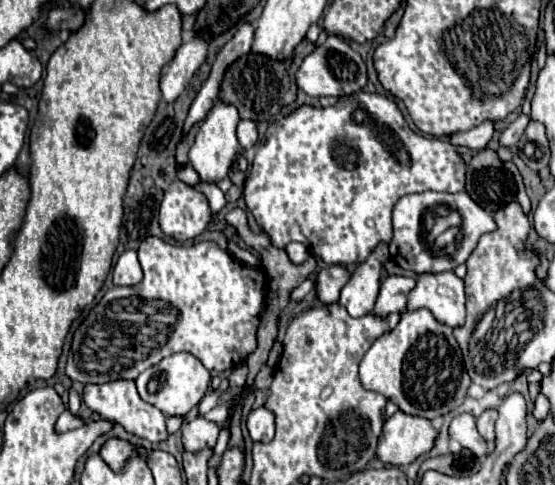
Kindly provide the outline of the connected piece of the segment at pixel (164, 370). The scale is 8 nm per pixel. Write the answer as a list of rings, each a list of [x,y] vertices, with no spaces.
[[[180,352],[164,358],[160,364],[148,368],[136,378],[136,388],[144,402],[150,402],[166,416],[184,416],[204,398],[210,386],[210,372],[188,352]]]

